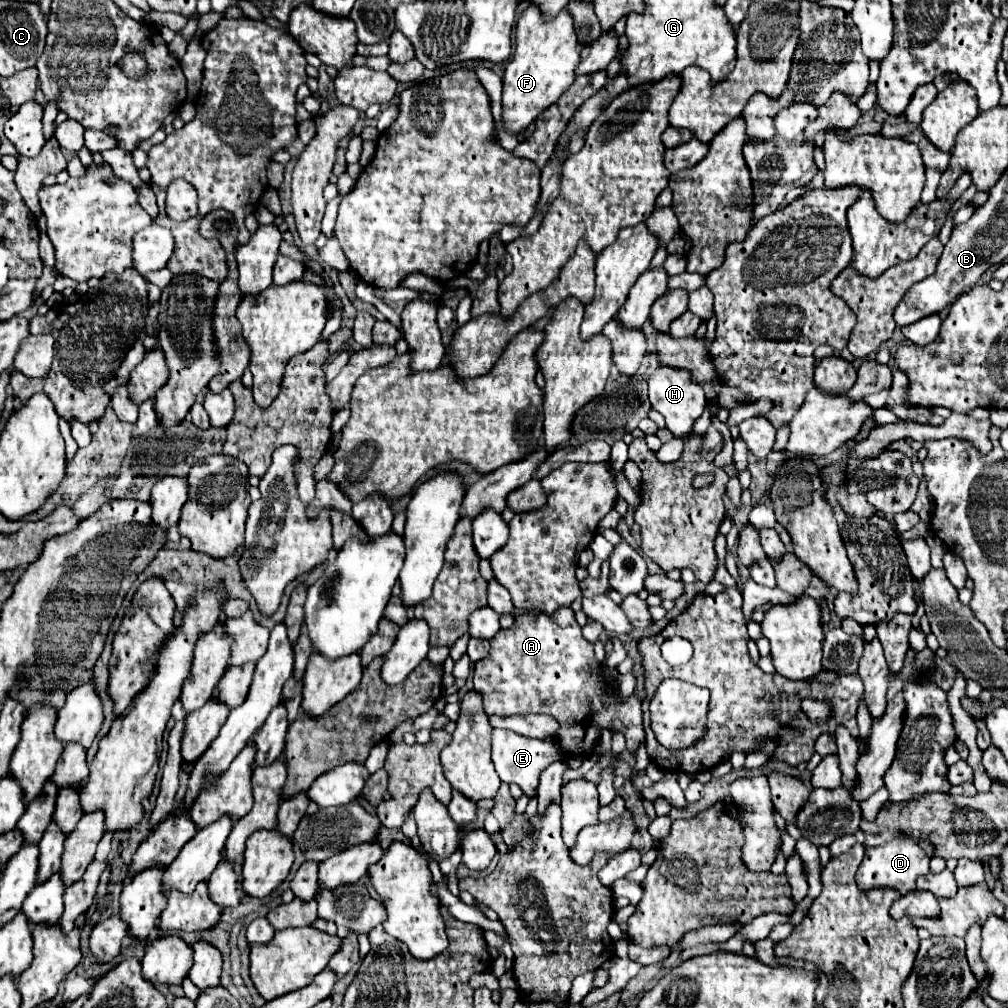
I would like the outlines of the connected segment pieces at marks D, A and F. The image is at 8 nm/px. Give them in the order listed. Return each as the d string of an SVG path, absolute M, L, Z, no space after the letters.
M898 836L882 846L866 848L866 856L858 868L856 882L858 882L858 888L862 888L862 892L868 892L870 888L894 888L904 896L916 890L918 876L924 876L930 872L928 864L930 864L930 858L926 856L926 852L922 852L922 848L918 848L914 838Z
M560 608L560 610L556 610L552 616L542 614L542 612L526 612L526 614L522 614L522 616L518 616L518 618L514 620L514 626L512 626L512 628L508 628L508 630L500 630L500 632L490 640L490 644L492 644L492 648L490 648L488 656L482 658L482 660L478 660L478 662L474 664L474 690L482 696L484 710L486 710L488 714L498 714L498 716L516 716L516 714L518 714L518 716L526 716L526 714L550 714L550 716L560 724L560 730L558 730L558 734L556 734L556 742L558 742L560 750L562 750L568 758L586 758L586 756L590 756L590 754L594 752L594 748L596 748L596 744L598 744L598 740L600 740L604 728L606 728L606 730L612 730L612 732L622 732L624 738L626 738L626 748L628 748L628 752L630 752L632 756L636 756L638 746L644 744L644 740L646 740L646 736L644 736L644 728L642 728L640 698L634 696L634 694L632 694L632 696L620 696L620 694L616 692L616 686L604 680L604 676L602 676L602 664L600 664L600 662L596 660L596 656L594 656L594 646L592 646L590 642L584 640L582 630L580 630L578 622L574 620L574 612L572 612L570 608Z
M528 6L516 22L516 50L506 64L502 90L502 122L510 134L522 134L540 112L554 104L574 82L580 46L574 32L574 22L568 10L562 10L554 20L544 20L536 6Z

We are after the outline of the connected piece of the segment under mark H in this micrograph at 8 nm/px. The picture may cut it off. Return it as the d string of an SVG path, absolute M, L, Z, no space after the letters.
M660 366L650 378L648 378L648 392L650 392L650 404L656 412L660 412L666 420L666 428L672 432L674 438L686 440L694 432L694 422L702 416L706 406L706 396L700 384L694 384L688 370L676 370Z

